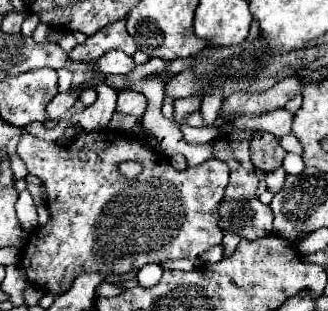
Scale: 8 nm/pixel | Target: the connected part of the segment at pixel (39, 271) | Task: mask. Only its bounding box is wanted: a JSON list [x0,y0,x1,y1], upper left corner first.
[17,131,229,295]

